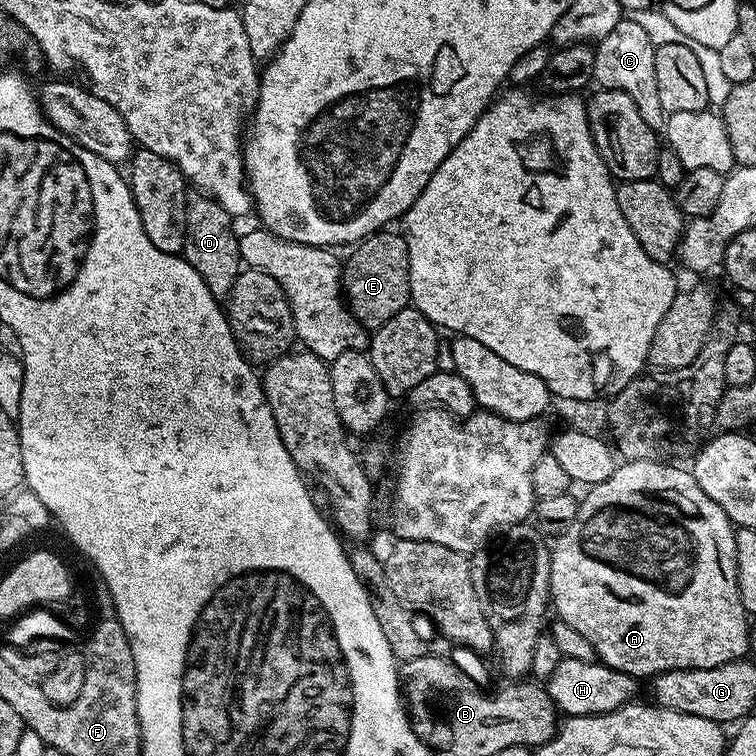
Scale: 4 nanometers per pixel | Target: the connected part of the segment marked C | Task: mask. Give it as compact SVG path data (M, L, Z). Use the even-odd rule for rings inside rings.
M623 18L610 34L598 41L594 48L592 76L600 88L622 90L622 94L627 94L634 106L638 106L638 114L642 114L646 126L660 130L666 123L666 114L662 110L662 101L658 99L658 77L654 70L658 44L636 20L639 19Z

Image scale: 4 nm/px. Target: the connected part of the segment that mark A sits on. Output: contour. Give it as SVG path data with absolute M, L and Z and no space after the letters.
M629 460L621 463L615 470L614 474L610 474L610 478L606 478L606 482L598 482L591 485L587 489L588 492L582 496L580 500L580 513L576 515L576 520L568 525L559 533L560 536L556 540L556 545L551 545L552 565L550 566L550 602L554 607L554 612L560 615L559 619L565 624L569 624L574 630L578 630L578 634L582 634L584 638L589 640L594 646L599 661L603 664L608 664L614 670L625 672L637 678L651 678L669 672L670 670L690 670L691 668L713 668L714 666L722 666L726 662L734 662L735 660L745 659L749 655L748 647L752 644L752 636L748 633L748 619L750 613L742 602L742 594L738 586L738 570L736 569L736 528L734 527L728 515L722 510L722 506L718 506L718 502L714 502L702 490L702 486L698 486L698 482L692 477L691 471L687 467L675 468L672 462L661 462L660 460Z

